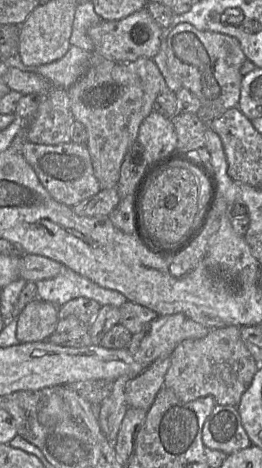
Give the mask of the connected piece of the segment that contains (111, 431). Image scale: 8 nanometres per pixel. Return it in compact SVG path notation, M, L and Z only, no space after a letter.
M128 375L120 376L114 380L113 389L98 407L98 420L101 430L111 443L114 443L122 420L128 409L125 388L130 379Z

